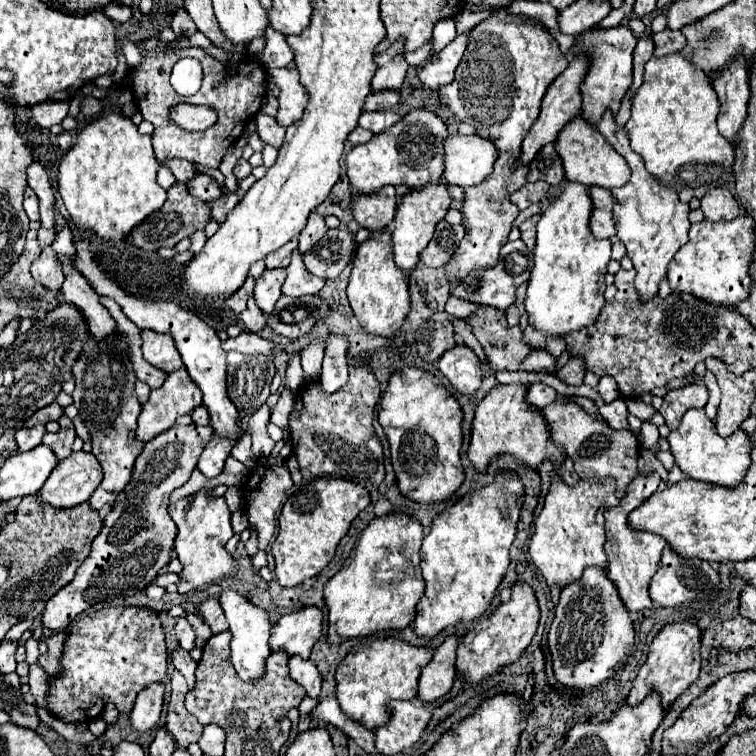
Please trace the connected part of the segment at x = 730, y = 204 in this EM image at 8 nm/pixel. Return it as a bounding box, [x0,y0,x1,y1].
[702,186,738,222]

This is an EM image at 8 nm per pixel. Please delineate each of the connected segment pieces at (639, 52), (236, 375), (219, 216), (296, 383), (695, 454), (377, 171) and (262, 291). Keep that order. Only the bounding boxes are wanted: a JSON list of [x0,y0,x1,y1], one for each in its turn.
[[630,36,654,96],[228,352,276,410],[212,196,228,224],[284,354,304,390],[668,410,750,486],[346,108,448,192],[254,268,286,314]]

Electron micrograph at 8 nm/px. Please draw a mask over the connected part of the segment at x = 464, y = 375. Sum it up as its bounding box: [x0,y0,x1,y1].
[438,344,482,394]

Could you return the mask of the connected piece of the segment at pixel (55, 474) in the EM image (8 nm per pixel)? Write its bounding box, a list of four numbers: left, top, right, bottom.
[36,452,102,508]

